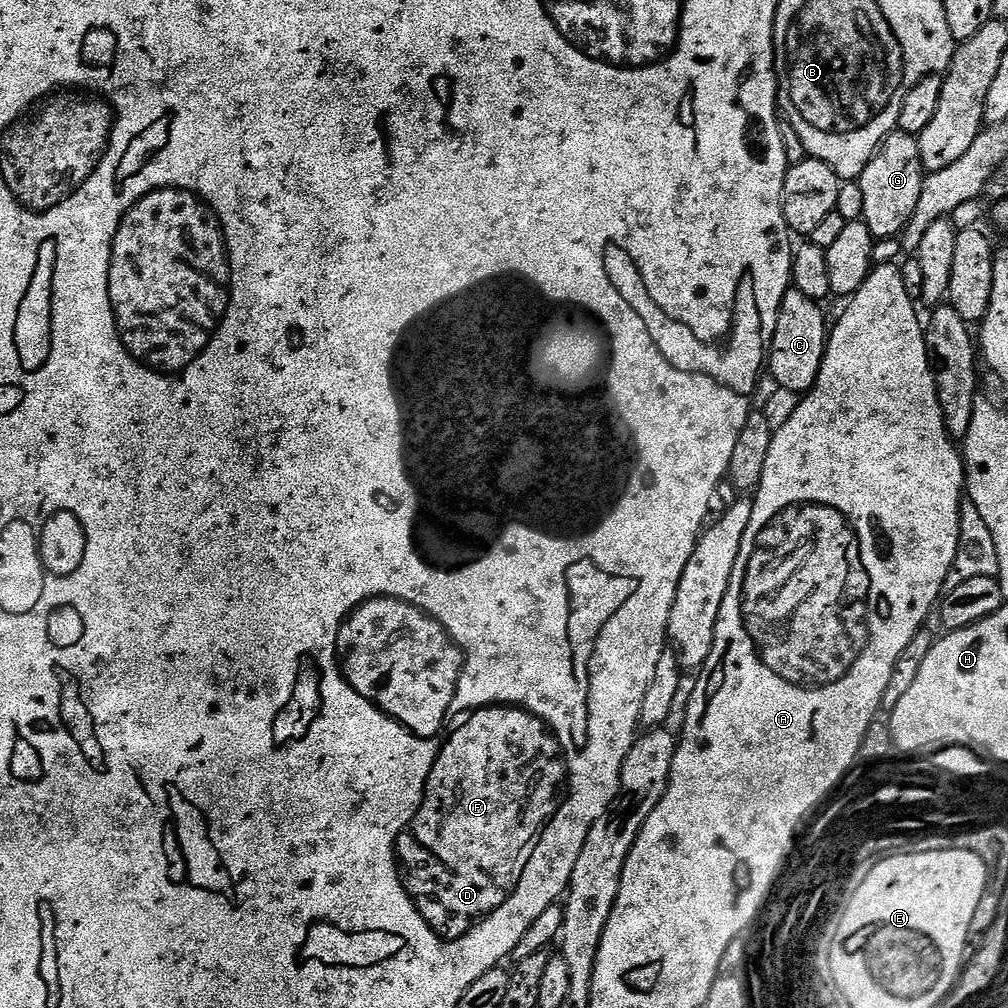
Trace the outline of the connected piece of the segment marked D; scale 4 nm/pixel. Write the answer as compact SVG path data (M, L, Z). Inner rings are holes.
M406 830L406 838L398 842L398 848L394 850L396 854L420 854L422 852L422 862L410 864L402 874L396 878L396 885L400 890L410 890L412 888L412 898L410 904L412 910L420 916L422 924L428 924L428 932L438 934L442 946L462 945L464 940L474 938L478 930L484 929L487 917L494 914L506 902L506 898L512 896L515 887L508 883L501 883L489 873L483 873L481 868L475 864L455 864L455 866L444 864L442 860L432 858L434 852L426 848L418 834L414 830Z

